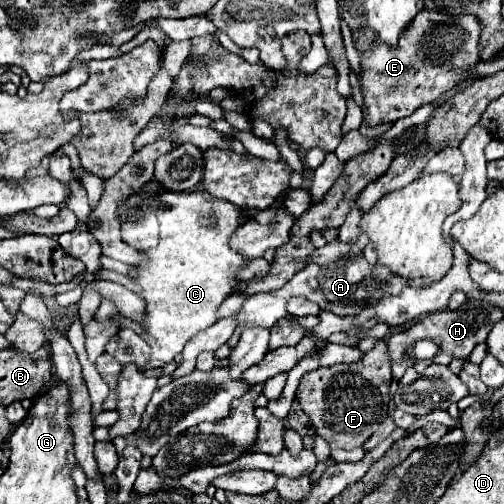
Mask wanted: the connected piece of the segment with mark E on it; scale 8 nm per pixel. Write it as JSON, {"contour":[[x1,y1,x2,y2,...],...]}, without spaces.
{"contour":[[422,7,414,21,400,33,396,47,376,39,368,51,360,53,360,81,364,97,362,123,366,127,394,123,464,83,482,61,480,33,482,23,476,15,456,17]]}

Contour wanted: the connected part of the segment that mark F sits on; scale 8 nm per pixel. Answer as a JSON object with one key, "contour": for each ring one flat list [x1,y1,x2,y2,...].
{"contour":[[378,339,374,349,364,353,358,363,340,363,330,371,310,371,302,377,296,397,300,399,302,411,310,417,318,435,322,435,330,449,354,449,378,429,380,421,388,415,390,403,390,357,386,353,384,339]]}

